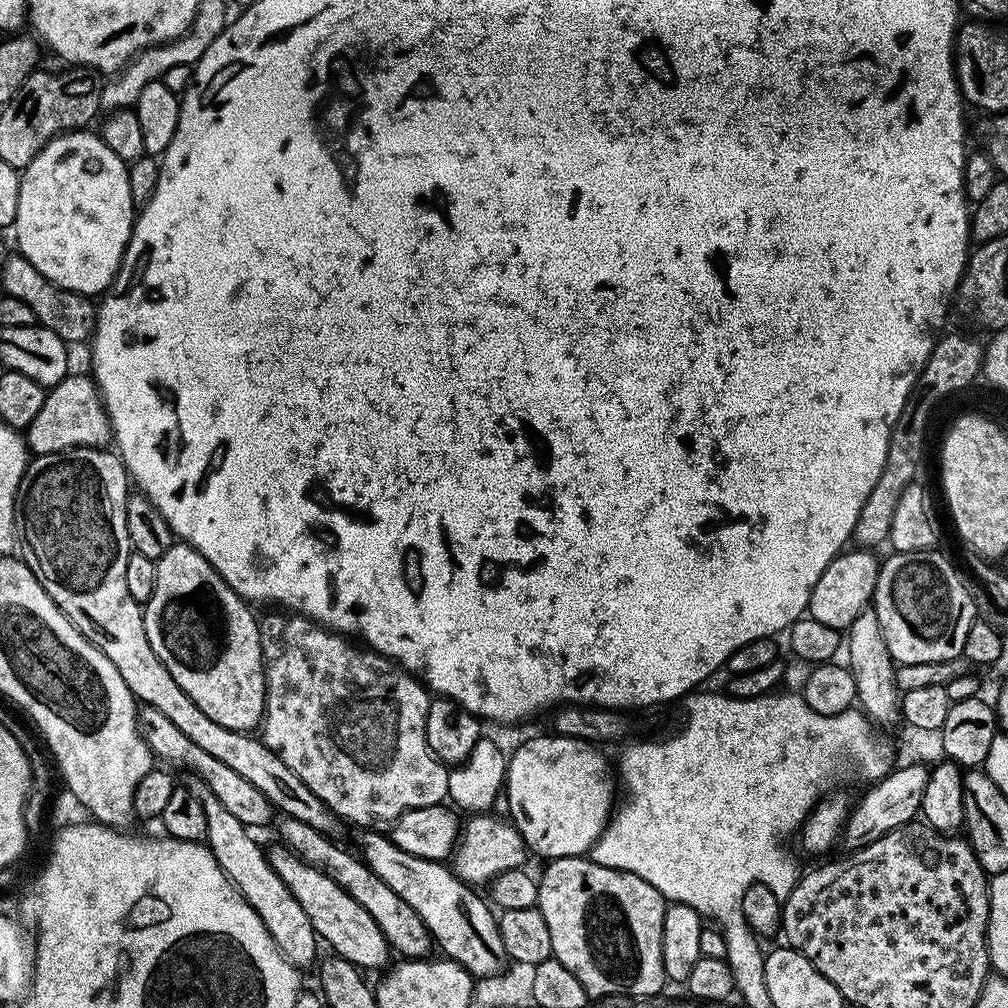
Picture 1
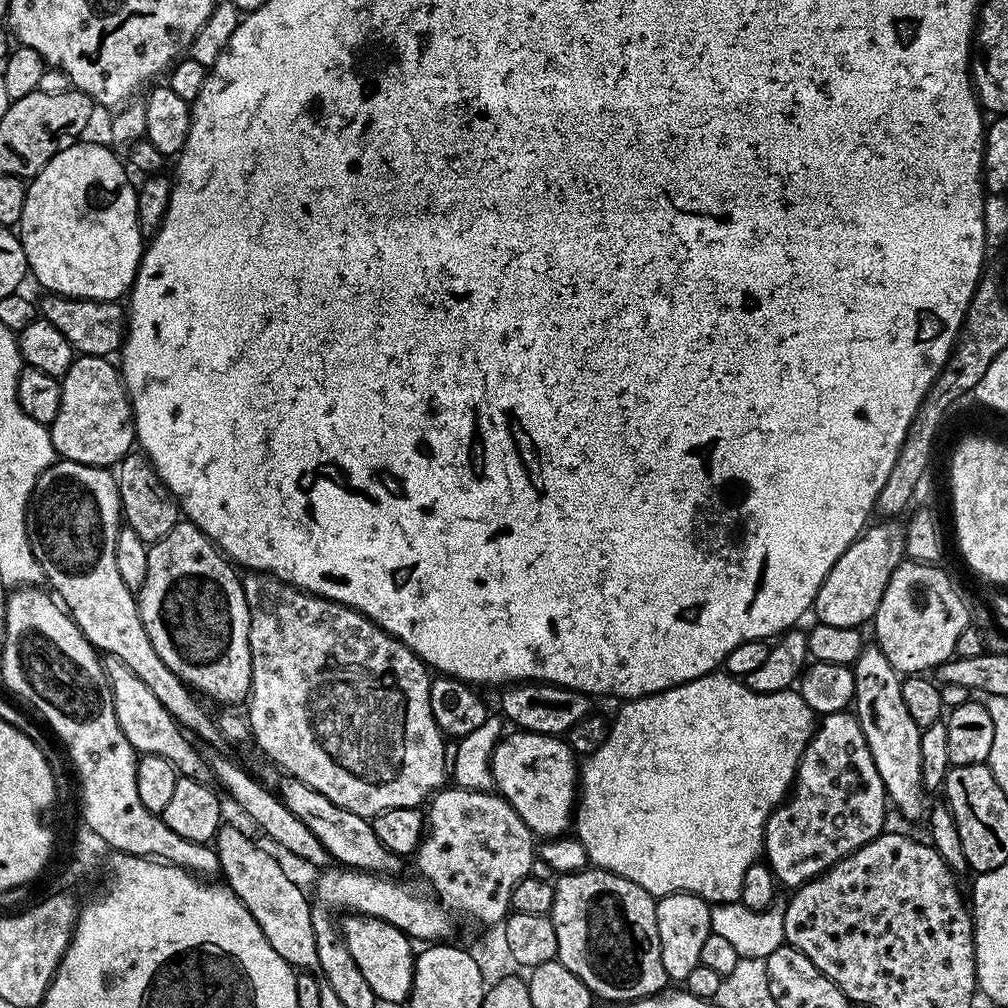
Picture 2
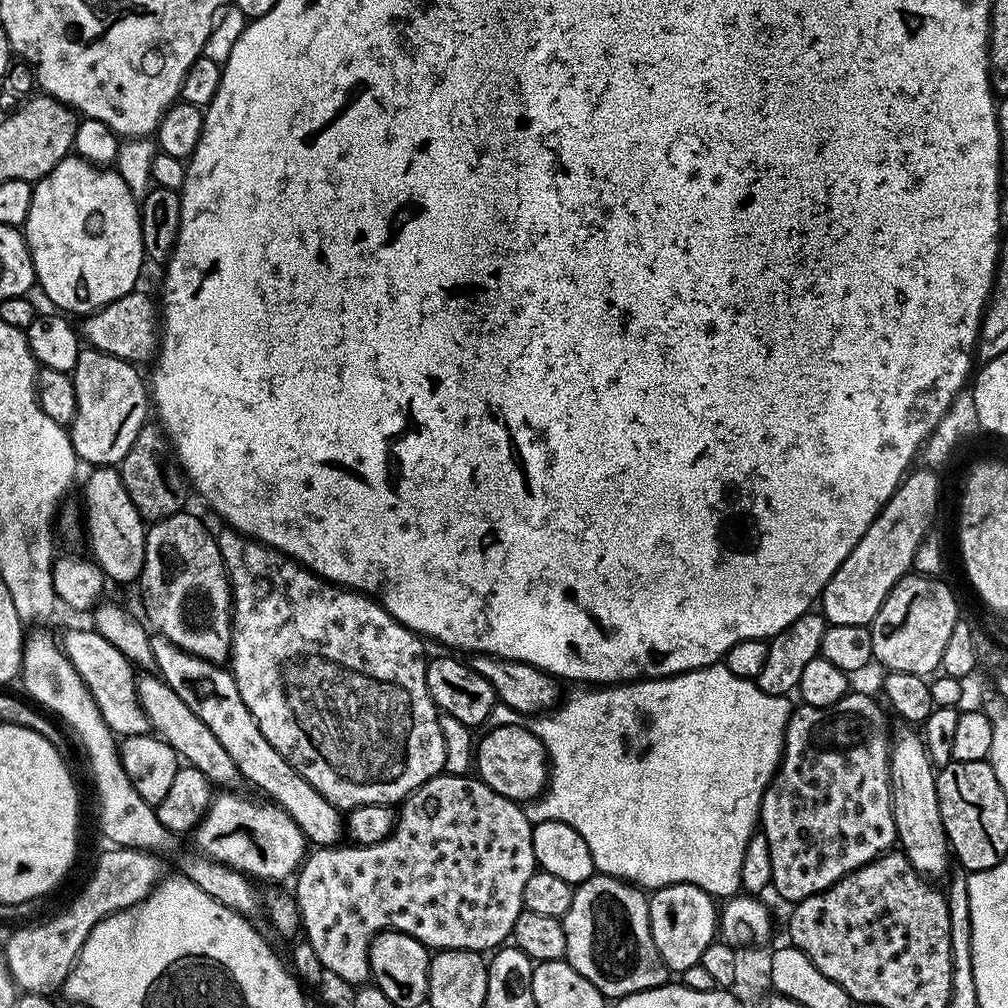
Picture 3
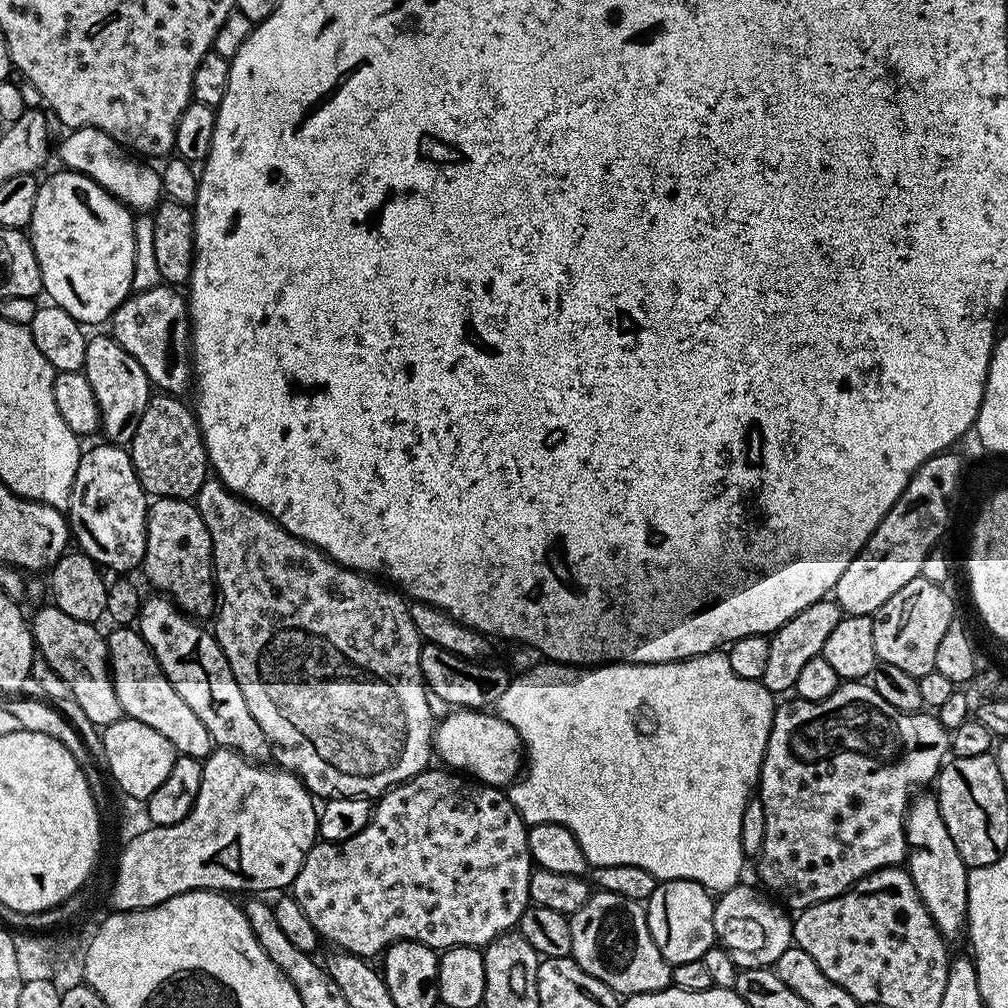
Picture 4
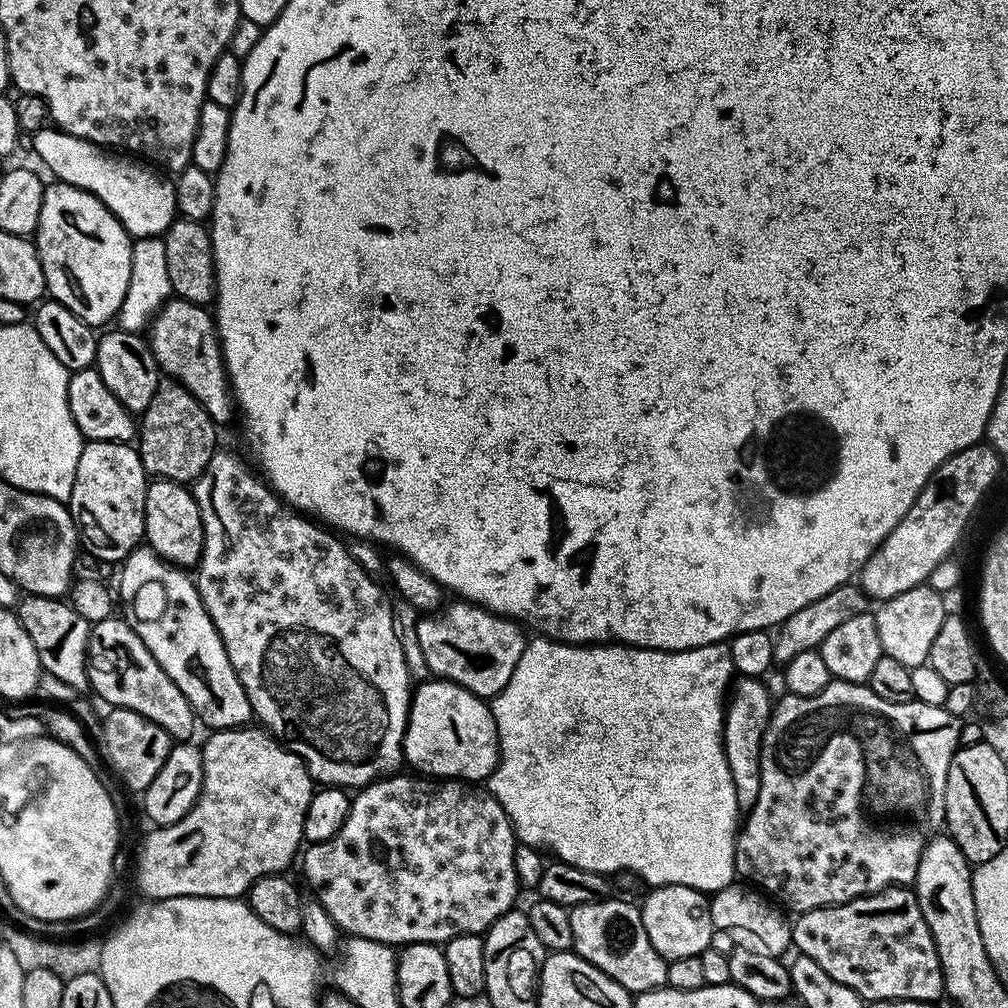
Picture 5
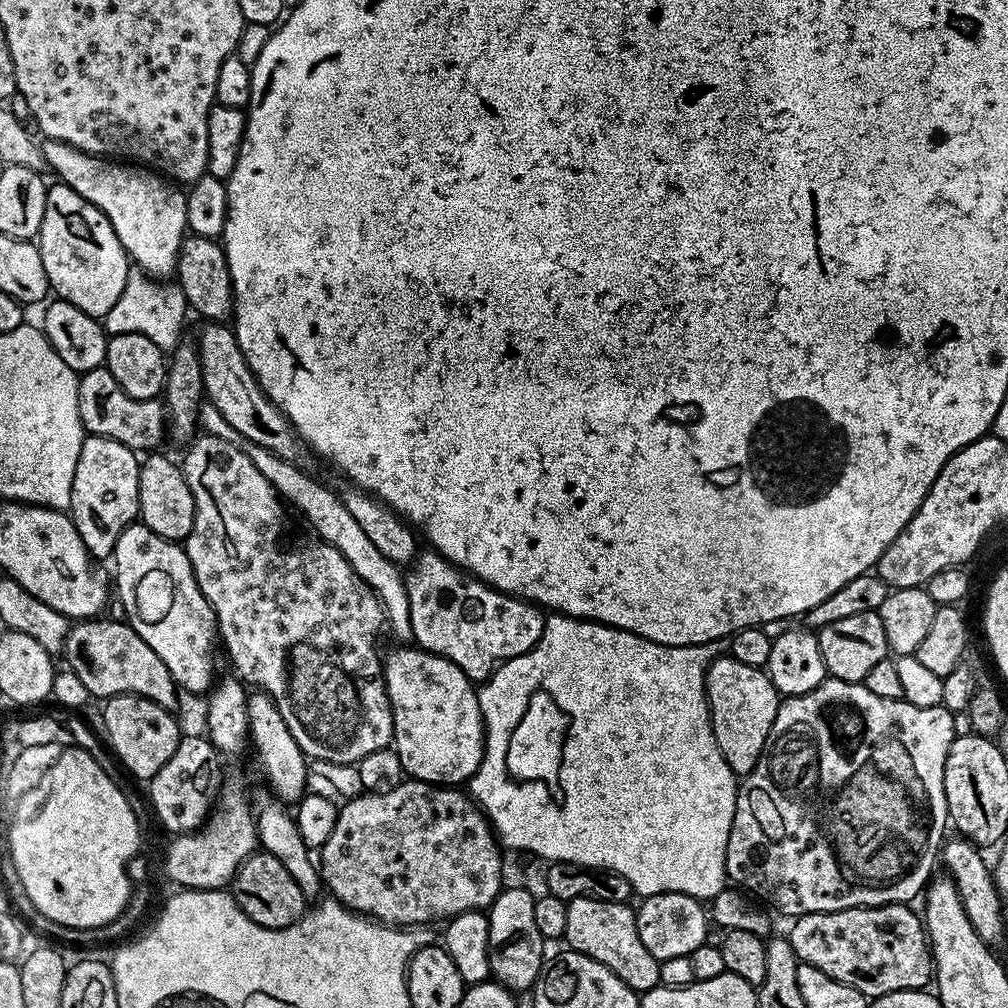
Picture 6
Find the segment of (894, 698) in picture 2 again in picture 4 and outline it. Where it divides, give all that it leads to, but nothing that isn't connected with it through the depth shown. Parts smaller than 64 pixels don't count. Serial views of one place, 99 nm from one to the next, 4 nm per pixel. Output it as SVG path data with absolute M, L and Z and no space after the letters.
M935 795L918 796L909 803L904 821L904 836L908 840L906 871L936 929L943 932L945 937L952 938L955 932L963 933L966 928L970 869L962 862L962 854L958 854L958 846L954 846L950 830L946 830L946 822L940 816L940 804Z

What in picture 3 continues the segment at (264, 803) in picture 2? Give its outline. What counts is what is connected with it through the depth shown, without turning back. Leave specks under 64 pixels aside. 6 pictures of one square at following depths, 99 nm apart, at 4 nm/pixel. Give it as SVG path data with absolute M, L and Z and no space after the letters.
M144 674L137 679L136 699L140 701L151 731L165 740L187 767L202 770L202 774L206 774L208 781L217 789L236 790L241 787L242 777L238 766L234 766L234 758L226 754L222 742L218 742L210 731L210 726L206 726L206 722L202 722L202 718L198 718L198 714L194 714L194 710L190 710L190 706L186 706L186 702L182 702L182 698L178 698L178 694L174 694L174 690L170 690L168 683L159 675Z

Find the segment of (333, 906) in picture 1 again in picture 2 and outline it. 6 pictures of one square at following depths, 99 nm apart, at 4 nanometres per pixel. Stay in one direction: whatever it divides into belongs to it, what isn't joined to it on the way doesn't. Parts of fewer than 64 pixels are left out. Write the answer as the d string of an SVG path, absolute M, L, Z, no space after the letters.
M348 914L339 921L338 927L344 945L350 950L350 958L354 958L358 970L362 970L362 978L366 978L377 1000L403 1005L411 997L416 969L416 956L412 952L414 944L410 937L390 922L373 916Z

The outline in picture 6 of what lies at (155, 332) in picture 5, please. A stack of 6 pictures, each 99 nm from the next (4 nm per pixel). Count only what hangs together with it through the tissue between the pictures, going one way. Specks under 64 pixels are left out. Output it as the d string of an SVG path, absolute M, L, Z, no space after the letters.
M208 322L203 326L205 328L199 330L198 339L201 376L204 379L203 395L206 400L216 406L218 413L250 442L265 447L288 463L296 464L301 461L303 440L297 435L286 414L282 414L262 390L258 378L250 370L238 346L235 331L224 322Z

